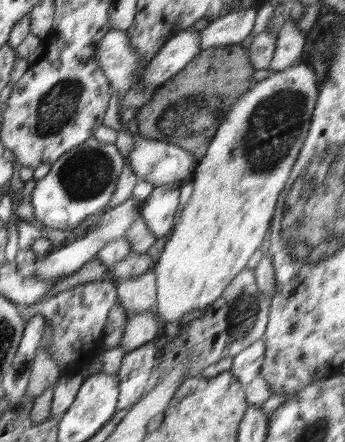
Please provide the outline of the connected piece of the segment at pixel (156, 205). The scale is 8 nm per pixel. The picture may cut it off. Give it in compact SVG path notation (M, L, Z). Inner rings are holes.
M171 183L155 187L144 200L141 216L156 238L161 238L174 228L174 214L178 210L180 184Z

